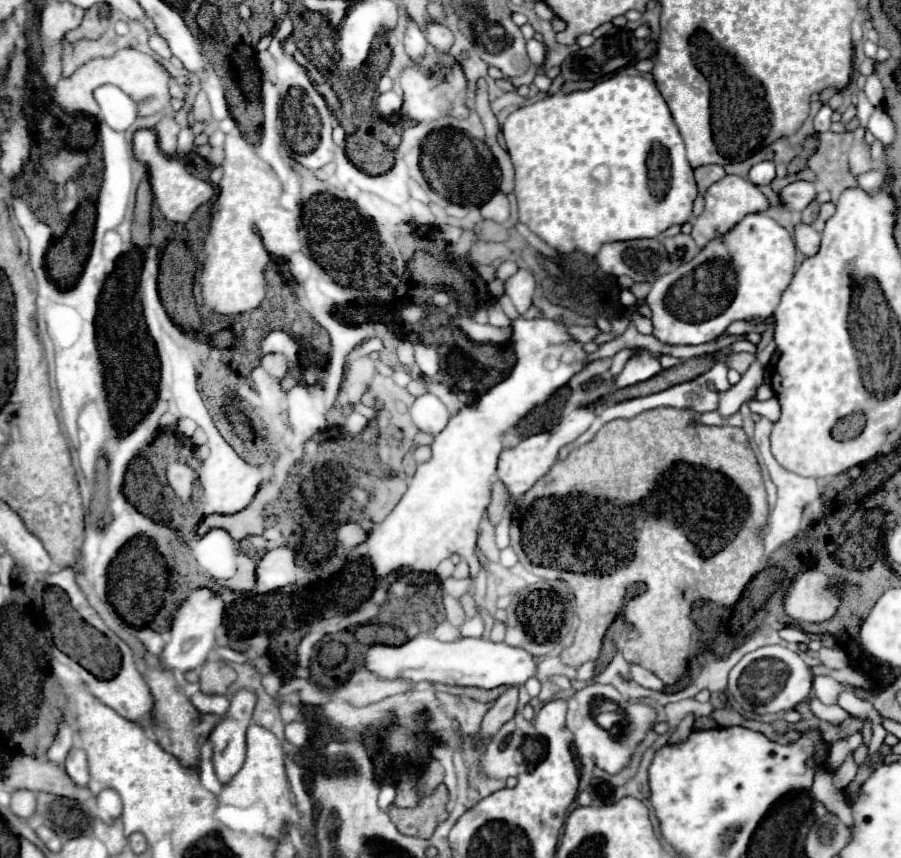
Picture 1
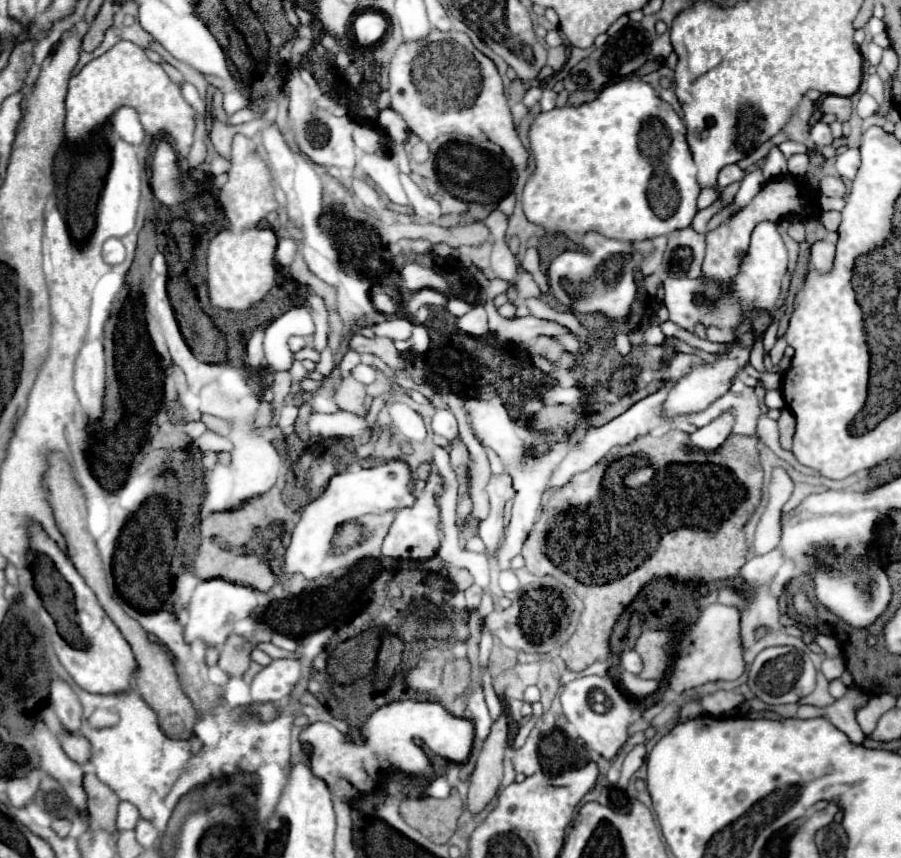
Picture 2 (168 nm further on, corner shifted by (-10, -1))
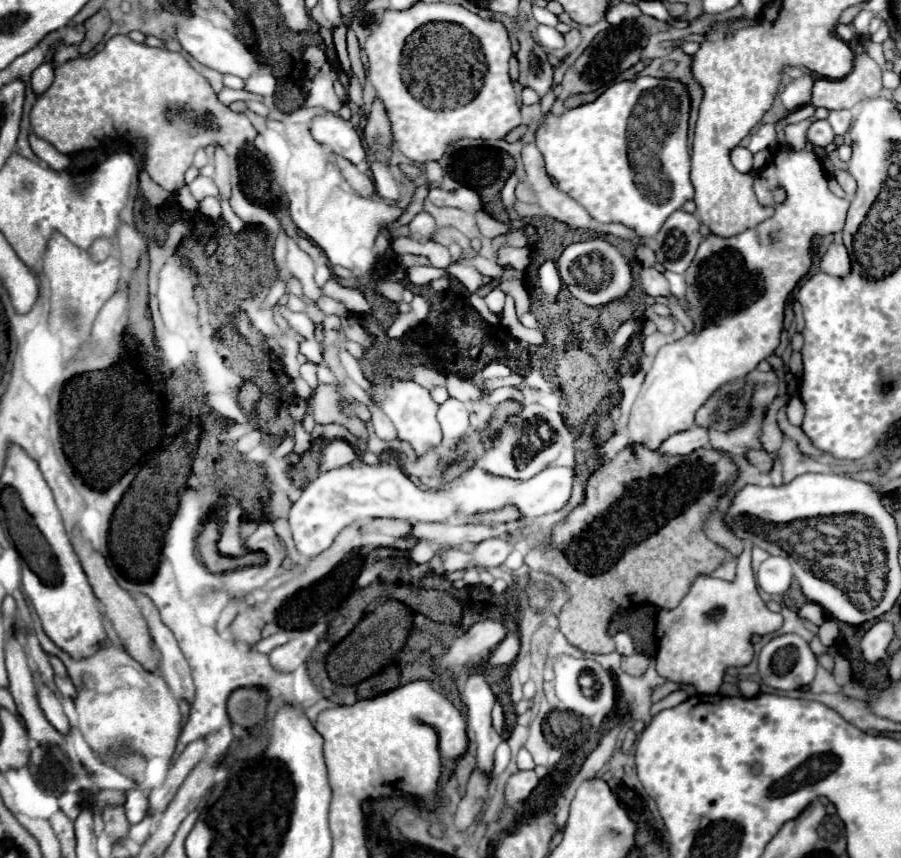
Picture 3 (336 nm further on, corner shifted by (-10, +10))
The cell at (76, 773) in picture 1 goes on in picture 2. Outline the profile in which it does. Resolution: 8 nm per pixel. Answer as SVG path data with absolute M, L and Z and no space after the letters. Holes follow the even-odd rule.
M63 729L59 731L59 739L61 739L61 747L63 751L75 761L75 763L85 763L91 755L91 745L87 743L87 739L83 739L83 735L63 735Z

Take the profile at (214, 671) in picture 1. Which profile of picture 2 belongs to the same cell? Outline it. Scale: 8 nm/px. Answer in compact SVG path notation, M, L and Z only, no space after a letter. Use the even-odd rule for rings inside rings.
M231 635L225 645L221 647L221 655L219 655L219 667L233 677L241 677L251 663L251 651L253 645L241 637L241 635Z

